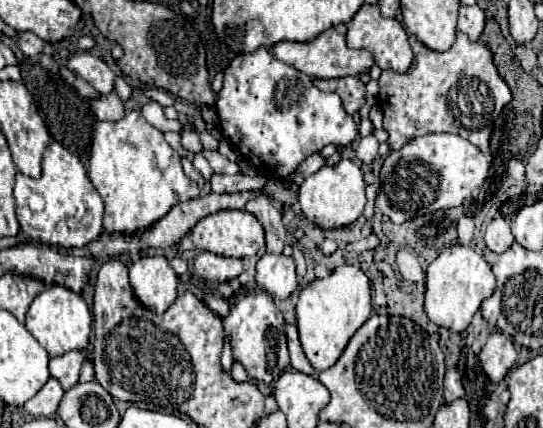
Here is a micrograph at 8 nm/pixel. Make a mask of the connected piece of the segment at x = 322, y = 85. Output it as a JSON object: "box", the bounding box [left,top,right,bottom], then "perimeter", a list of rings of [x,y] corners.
{"box":[313,76,365,114],"perimeter":[[[353,76],[333,78],[333,80],[315,78],[313,84],[323,92],[337,92],[349,114],[359,112],[359,108],[365,104],[365,84],[359,78],[353,78]]]}

